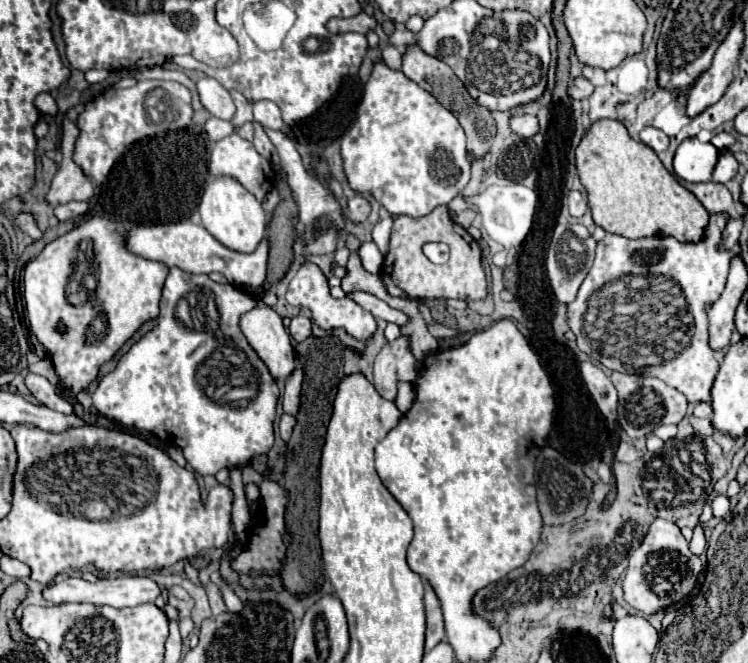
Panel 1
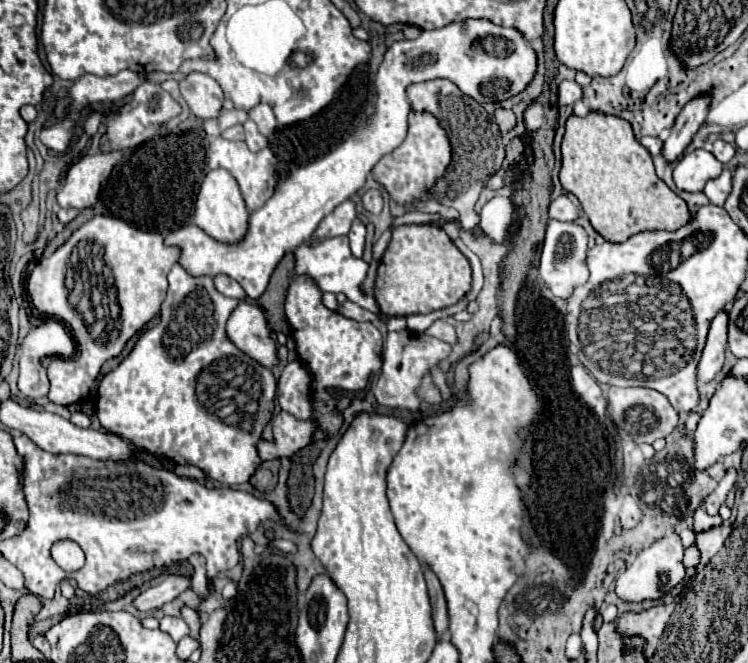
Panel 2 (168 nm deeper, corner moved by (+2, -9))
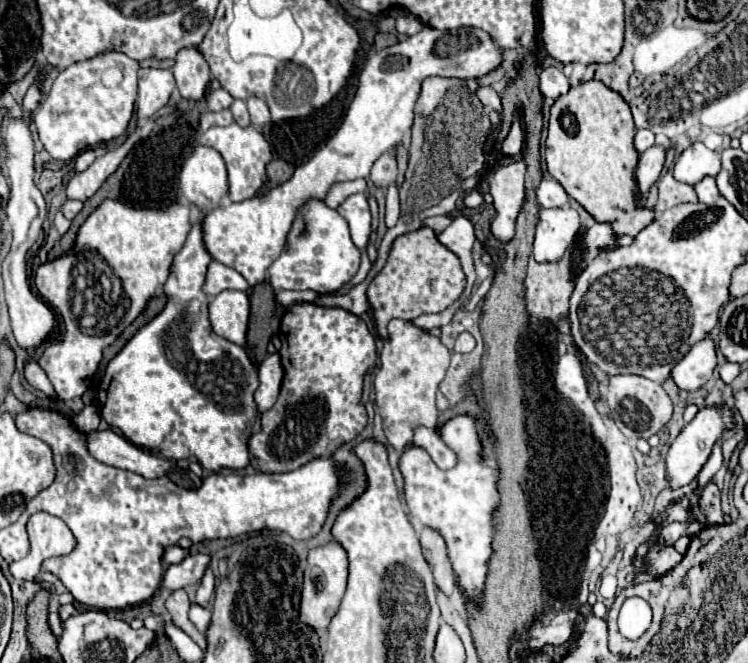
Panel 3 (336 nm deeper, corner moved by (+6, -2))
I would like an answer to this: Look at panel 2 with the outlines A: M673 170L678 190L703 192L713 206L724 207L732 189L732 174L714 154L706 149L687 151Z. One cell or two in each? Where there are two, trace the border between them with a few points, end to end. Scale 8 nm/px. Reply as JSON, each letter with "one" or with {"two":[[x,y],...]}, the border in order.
{"A":{"two":[[726,166],[716,177],[710,179],[703,186],[703,191]]}}

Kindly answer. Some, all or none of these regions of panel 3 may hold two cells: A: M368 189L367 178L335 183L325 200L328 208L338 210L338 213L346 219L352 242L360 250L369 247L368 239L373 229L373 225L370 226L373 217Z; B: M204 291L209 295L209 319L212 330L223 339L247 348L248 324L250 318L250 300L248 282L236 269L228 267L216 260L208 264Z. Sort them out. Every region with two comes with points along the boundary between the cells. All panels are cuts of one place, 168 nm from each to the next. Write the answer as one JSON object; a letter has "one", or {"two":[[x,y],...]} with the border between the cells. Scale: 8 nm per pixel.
{"A":{"two":[[367,193],[357,192],[351,194],[338,209]]},"B":{"two":[[247,291],[226,289],[211,298]]}}

